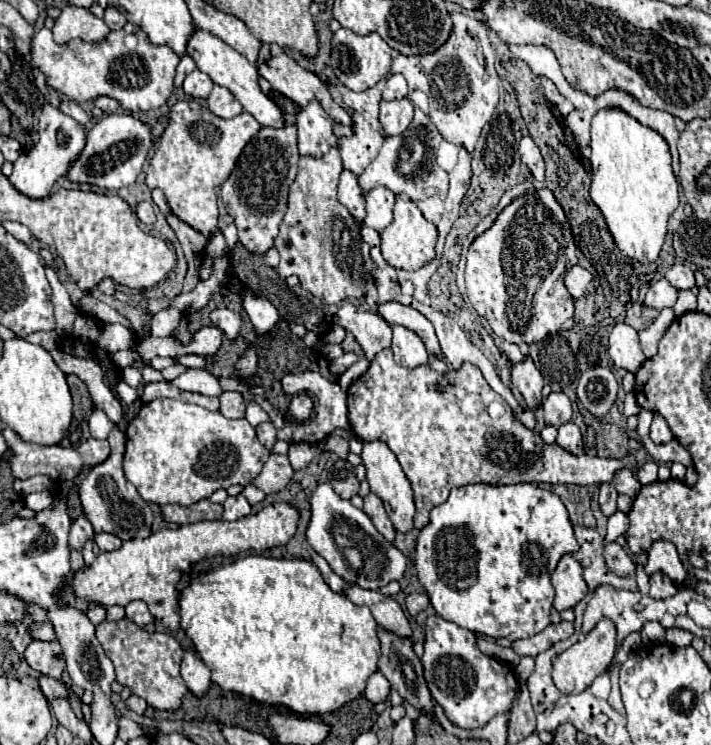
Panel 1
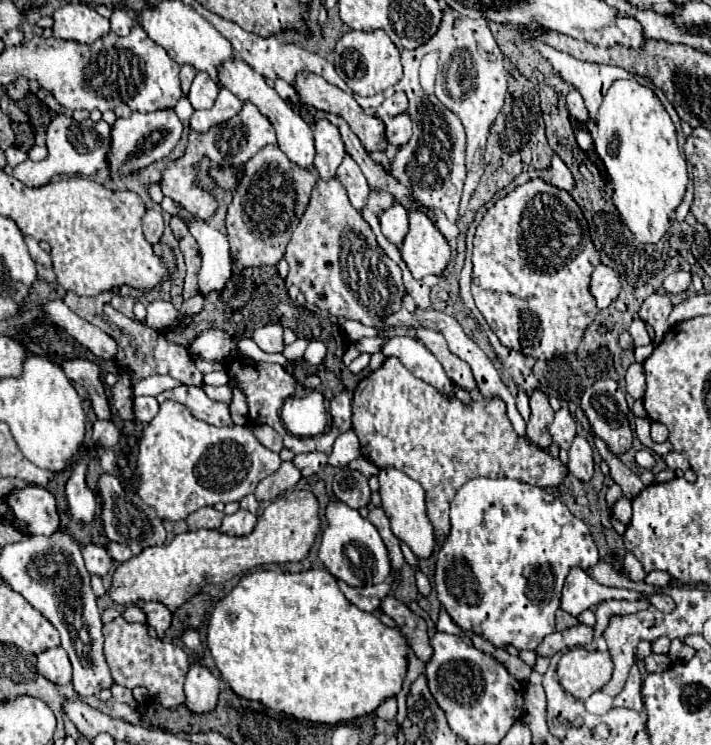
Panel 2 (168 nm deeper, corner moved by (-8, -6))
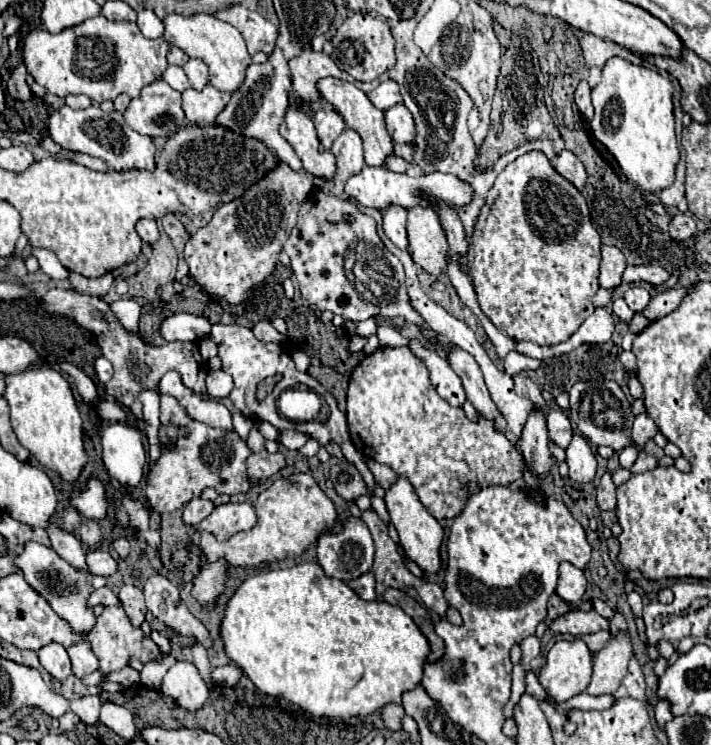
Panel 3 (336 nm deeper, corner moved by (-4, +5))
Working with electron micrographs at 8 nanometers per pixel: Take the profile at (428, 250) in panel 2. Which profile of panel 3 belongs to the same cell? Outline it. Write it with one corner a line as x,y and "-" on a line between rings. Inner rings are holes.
422,206
408,210
408,242
412,260
426,272
440,274
446,270
448,242
438,212

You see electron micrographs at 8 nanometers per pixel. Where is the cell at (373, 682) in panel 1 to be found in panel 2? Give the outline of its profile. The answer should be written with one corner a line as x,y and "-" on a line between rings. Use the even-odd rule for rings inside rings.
390,697
390,699
384,699
380,703
380,707
374,711
380,719
386,719
386,721
394,721
396,717
396,697

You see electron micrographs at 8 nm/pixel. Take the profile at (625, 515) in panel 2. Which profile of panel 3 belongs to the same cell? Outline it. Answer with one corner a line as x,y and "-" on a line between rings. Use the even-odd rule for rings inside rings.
606,472
600,478
600,484
596,486
596,502
600,510
614,510
616,508
616,486
612,482
610,472

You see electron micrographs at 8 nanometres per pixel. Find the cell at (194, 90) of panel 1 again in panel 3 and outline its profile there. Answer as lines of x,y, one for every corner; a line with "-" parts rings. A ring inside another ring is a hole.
192,58
184,64
184,72
190,80
190,84
196,88
196,90
202,90
206,84
208,84
208,68
202,60
198,58

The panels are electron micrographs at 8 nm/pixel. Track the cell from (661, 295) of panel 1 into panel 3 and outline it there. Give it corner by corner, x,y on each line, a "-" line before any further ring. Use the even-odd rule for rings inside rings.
632,286
632,288
628,288
624,292
624,300
628,302
630,310
634,310
634,312
642,312
648,306
650,298
652,298
650,292
646,288
642,288
642,286

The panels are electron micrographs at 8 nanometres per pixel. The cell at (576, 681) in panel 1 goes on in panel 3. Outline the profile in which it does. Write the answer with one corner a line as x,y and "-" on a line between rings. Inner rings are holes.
580,638
572,642
558,640
548,652
546,666
540,670
538,680
550,698
566,702
588,688
592,678
592,658
588,646

